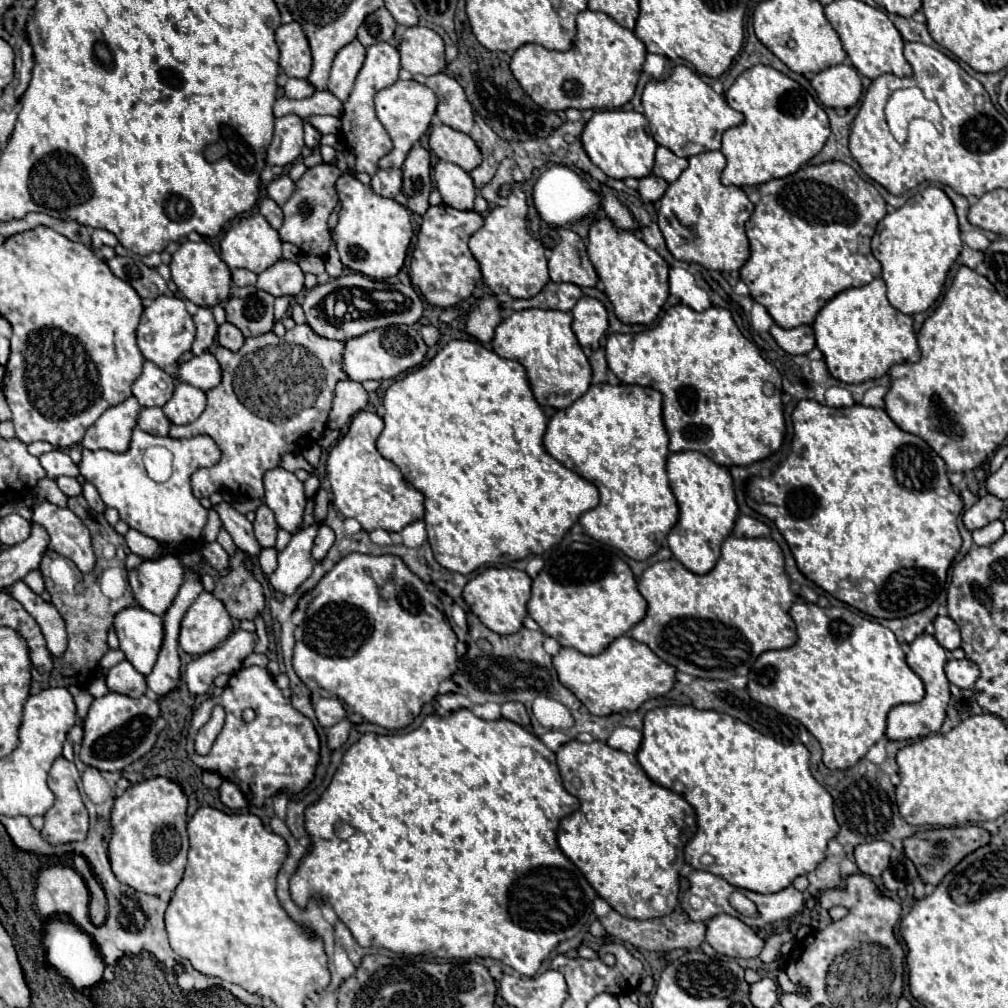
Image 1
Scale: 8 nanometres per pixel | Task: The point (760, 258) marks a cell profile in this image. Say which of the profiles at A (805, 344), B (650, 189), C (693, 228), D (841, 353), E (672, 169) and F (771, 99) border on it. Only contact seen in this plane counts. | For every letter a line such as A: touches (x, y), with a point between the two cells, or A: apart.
A: touches (792, 327)
B: apart
C: touches (748, 239)
D: touches (842, 291)
E: apart
F: touches (782, 177)

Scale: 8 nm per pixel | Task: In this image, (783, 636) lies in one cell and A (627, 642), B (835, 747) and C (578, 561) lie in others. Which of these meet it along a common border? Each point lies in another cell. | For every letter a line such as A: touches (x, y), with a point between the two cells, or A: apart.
A: touches (653, 651)
B: touches (782, 648)
C: touches (646, 606)

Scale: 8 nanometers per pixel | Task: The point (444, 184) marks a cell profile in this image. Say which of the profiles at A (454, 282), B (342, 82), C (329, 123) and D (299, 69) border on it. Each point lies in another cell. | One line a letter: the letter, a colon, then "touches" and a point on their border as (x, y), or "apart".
A: touches (456, 208)
B: apart
C: apart
D: apart

